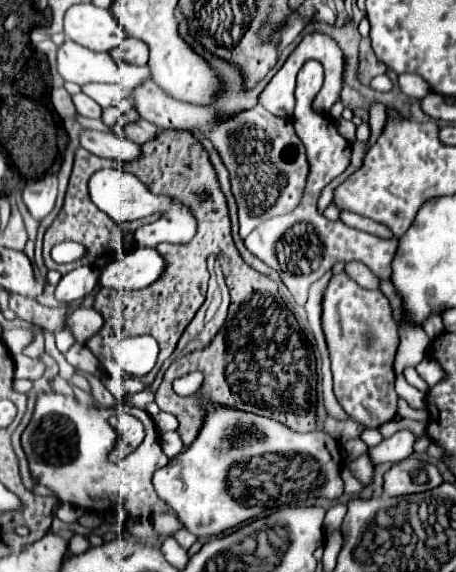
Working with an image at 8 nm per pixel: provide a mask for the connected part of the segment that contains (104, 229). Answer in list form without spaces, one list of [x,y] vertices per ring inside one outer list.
[[[78,148],[76,160],[74,160],[74,170],[72,170],[70,184],[68,184],[68,192],[66,192],[66,200],[64,200],[64,208],[62,208],[62,212],[56,216],[56,220],[52,222],[52,226],[44,234],[44,262],[46,262],[48,270],[58,270],[58,272],[64,274],[64,268],[70,268],[70,264],[56,264],[52,260],[52,256],[50,256],[50,250],[56,244],[68,242],[68,240],[80,242],[86,248],[86,254],[84,254],[84,258],[80,262],[86,262],[86,258],[96,258],[92,262],[102,262],[102,260],[112,260],[112,258],[120,256],[122,248],[120,246],[110,246],[110,244],[114,244],[116,238],[124,236],[124,234],[120,234],[118,224],[114,224],[114,220],[110,216],[106,216],[104,212],[98,212],[98,208],[90,202],[90,196],[88,196],[88,180],[102,166],[108,166],[108,162],[100,160],[98,156],[90,154],[84,148]]]

